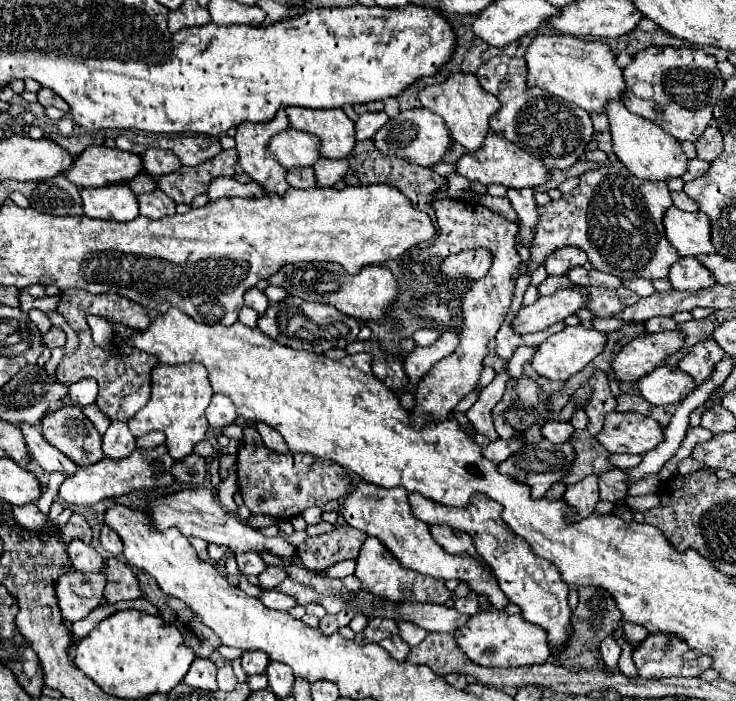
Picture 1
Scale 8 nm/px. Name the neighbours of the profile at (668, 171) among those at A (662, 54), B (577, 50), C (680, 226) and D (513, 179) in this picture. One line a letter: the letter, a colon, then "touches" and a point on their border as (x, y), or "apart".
A: touches (650, 121)
B: touches (610, 102)
C: apart
D: apart

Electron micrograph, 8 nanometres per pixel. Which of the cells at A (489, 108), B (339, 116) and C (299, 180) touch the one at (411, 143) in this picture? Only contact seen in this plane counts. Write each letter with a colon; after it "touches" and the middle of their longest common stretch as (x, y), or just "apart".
A: touches (443, 121)
B: apart
C: apart

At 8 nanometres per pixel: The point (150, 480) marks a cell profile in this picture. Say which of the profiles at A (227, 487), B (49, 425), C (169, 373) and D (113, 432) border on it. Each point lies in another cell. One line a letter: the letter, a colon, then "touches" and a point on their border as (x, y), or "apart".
A: apart
B: touches (92, 463)
C: touches (169, 452)
D: touches (120, 459)

